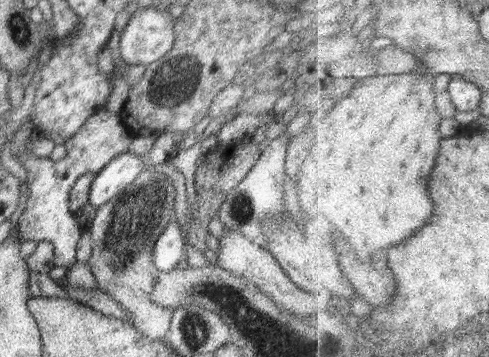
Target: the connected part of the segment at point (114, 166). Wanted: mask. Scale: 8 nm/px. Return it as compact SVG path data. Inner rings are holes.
M124 153L112 159L100 173L95 174L89 191L88 203L97 211L128 187L144 169L143 158Z

